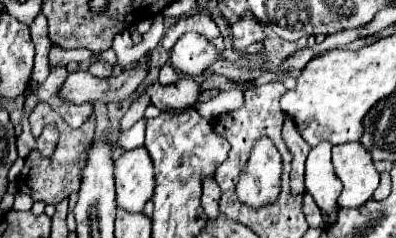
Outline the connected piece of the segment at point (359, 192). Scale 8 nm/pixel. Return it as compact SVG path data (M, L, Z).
M342 143L332 147L332 165L344 183L338 197L340 207L362 207L378 187L378 171L364 147L356 143Z

